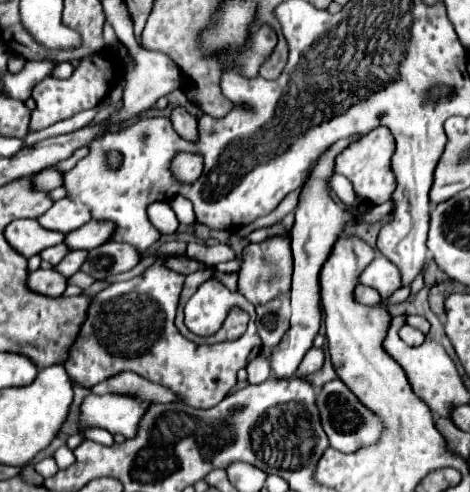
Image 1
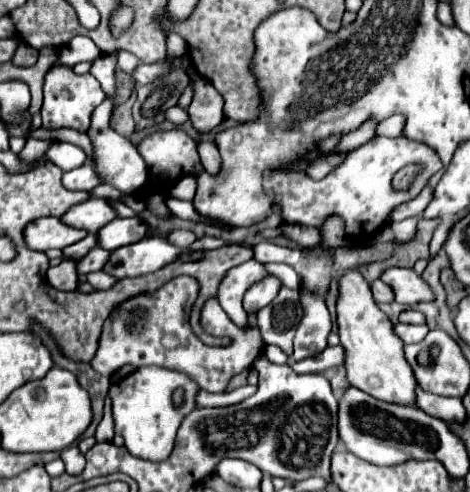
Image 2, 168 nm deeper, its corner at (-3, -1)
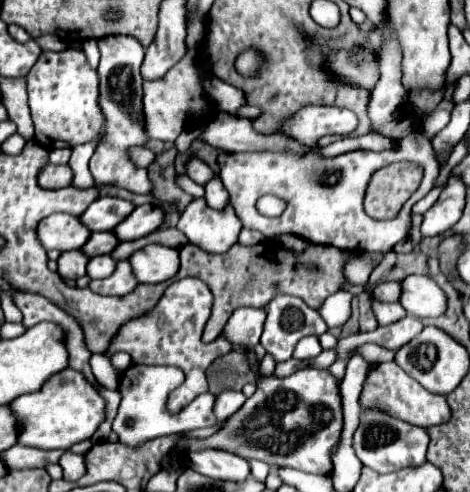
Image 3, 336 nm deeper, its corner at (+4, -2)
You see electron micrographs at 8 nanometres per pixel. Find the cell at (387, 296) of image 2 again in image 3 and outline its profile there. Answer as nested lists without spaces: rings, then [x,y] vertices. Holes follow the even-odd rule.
[[[380,282],[374,286],[374,294],[378,300],[384,302],[398,302],[400,300],[400,282]]]

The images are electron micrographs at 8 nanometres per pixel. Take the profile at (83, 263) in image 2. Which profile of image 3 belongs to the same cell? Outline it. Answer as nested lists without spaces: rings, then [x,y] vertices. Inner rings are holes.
[[[108,254],[94,256],[88,262],[88,276],[90,278],[108,278],[108,276],[112,276],[114,270],[116,270],[116,262]]]

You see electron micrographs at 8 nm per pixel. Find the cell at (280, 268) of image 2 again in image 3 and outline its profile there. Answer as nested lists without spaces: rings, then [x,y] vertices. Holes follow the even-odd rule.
[[[336,292],[328,296],[328,300],[320,308],[320,316],[326,320],[328,328],[340,328],[350,318],[350,304],[354,294],[352,292]]]

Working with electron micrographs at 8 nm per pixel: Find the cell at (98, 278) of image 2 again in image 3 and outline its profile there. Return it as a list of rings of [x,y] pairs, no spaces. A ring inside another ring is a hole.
[[[120,260],[116,266],[116,272],[110,278],[104,280],[92,280],[90,290],[96,294],[106,294],[106,296],[126,296],[136,288],[138,280],[132,276],[132,268],[126,260]]]

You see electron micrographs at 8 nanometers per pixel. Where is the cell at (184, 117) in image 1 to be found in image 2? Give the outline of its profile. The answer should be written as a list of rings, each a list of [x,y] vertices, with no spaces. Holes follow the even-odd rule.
[[[199,139],[197,141],[197,153],[201,157],[201,163],[203,163],[205,171],[209,171],[209,173],[217,173],[219,171],[221,163],[219,163],[219,151],[217,151],[215,143]]]

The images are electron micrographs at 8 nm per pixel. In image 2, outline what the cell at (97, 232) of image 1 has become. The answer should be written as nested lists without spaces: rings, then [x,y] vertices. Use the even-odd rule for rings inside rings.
[[[139,217],[133,219],[113,219],[103,229],[99,229],[97,239],[99,247],[105,247],[107,251],[113,251],[115,247],[131,245],[139,239],[143,239],[147,233],[147,223]]]

